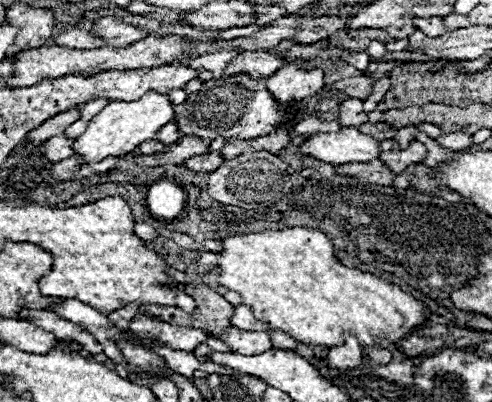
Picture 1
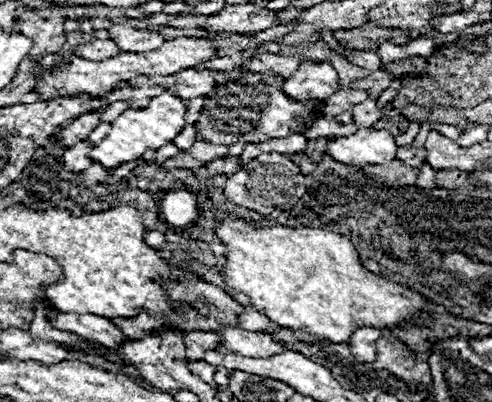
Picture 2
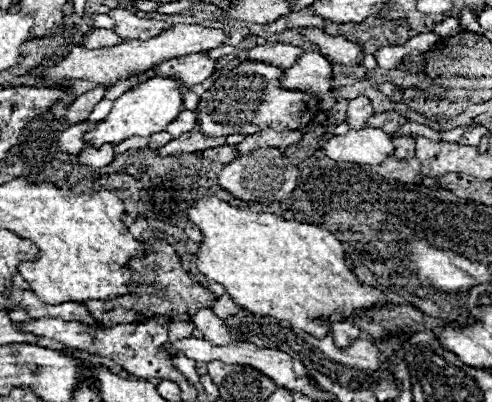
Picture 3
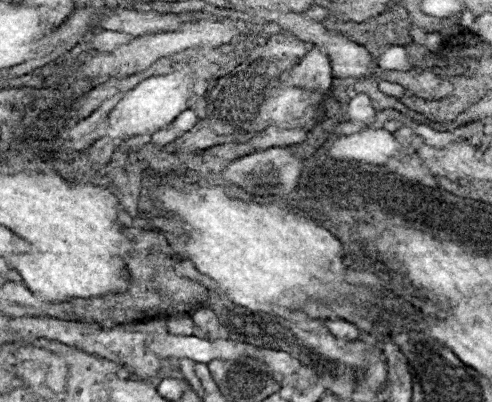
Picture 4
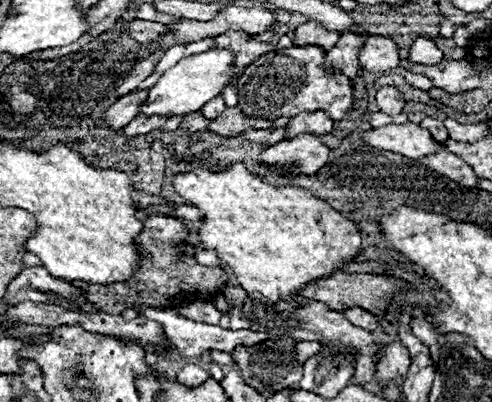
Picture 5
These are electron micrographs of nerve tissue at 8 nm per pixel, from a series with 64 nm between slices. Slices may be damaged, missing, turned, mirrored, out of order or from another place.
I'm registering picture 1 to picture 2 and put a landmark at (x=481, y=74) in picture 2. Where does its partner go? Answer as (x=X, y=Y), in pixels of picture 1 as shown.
(x=473, y=77)

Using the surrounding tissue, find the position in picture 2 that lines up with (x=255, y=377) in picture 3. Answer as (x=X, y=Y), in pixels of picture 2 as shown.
(x=276, y=383)

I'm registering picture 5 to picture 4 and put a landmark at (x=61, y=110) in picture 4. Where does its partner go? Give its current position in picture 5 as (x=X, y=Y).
(x=86, y=97)

